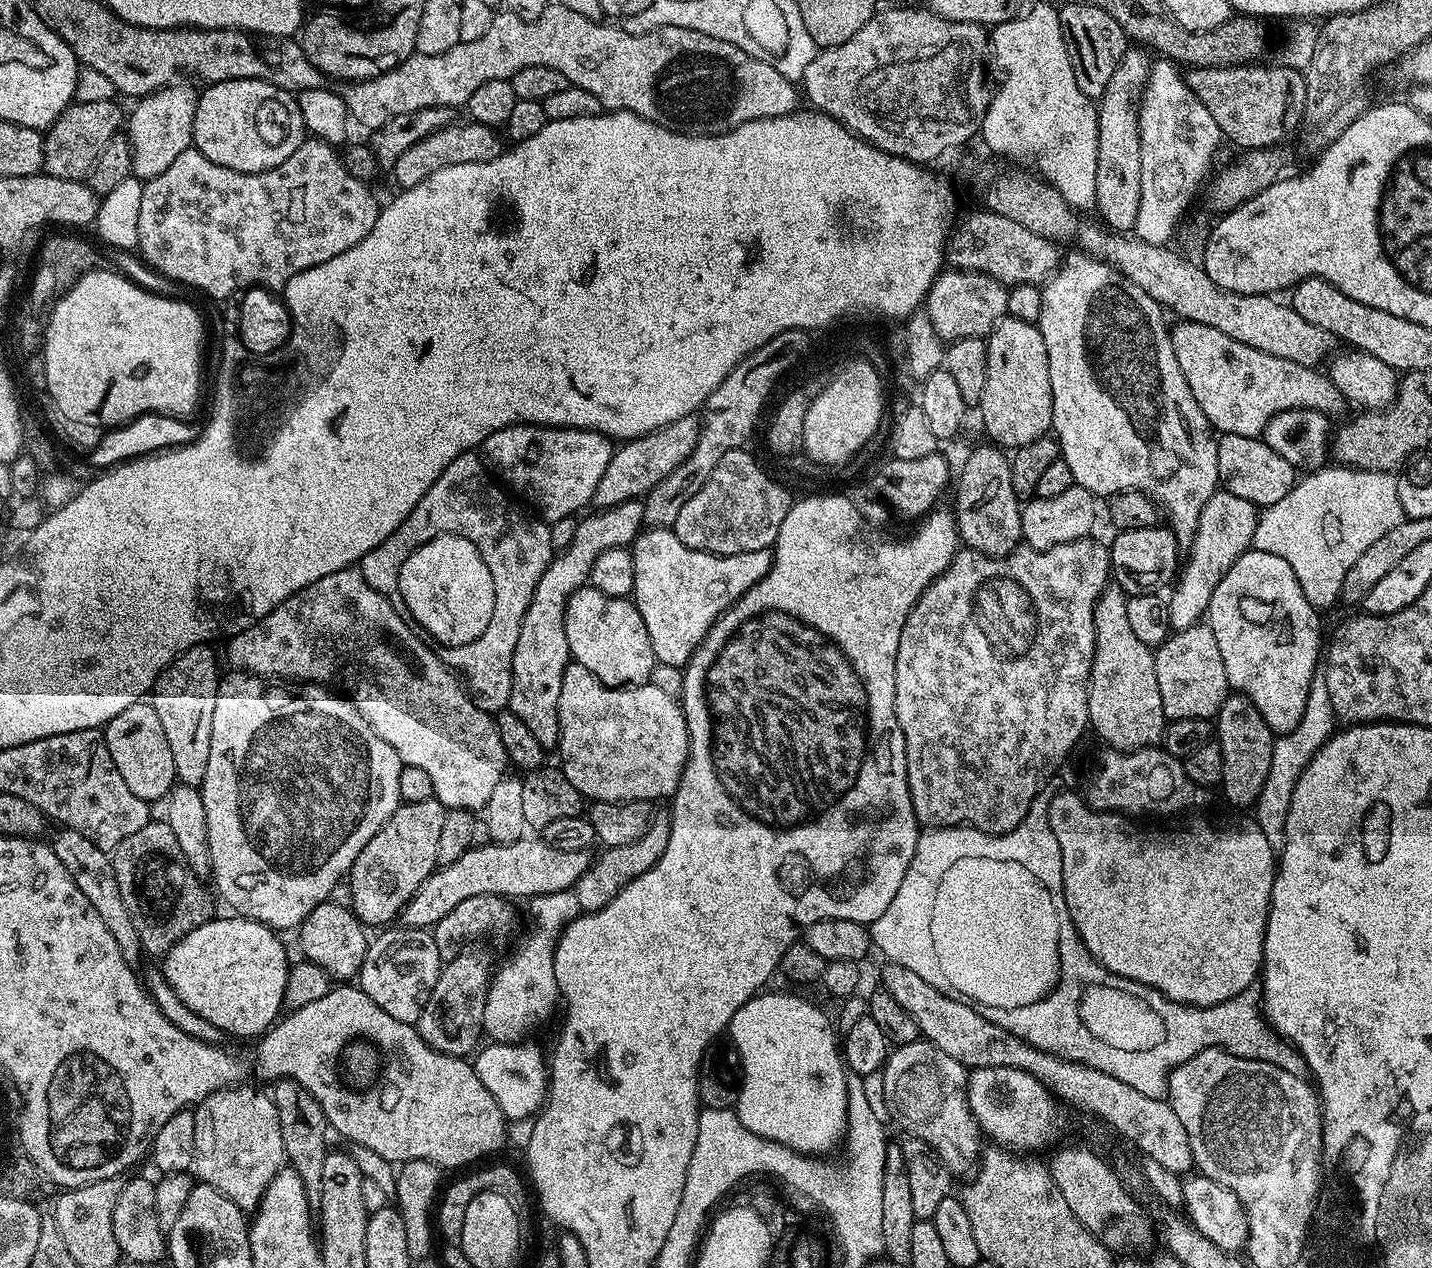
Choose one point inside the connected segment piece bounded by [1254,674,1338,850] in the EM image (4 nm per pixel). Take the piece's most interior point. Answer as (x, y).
(1291, 752)

